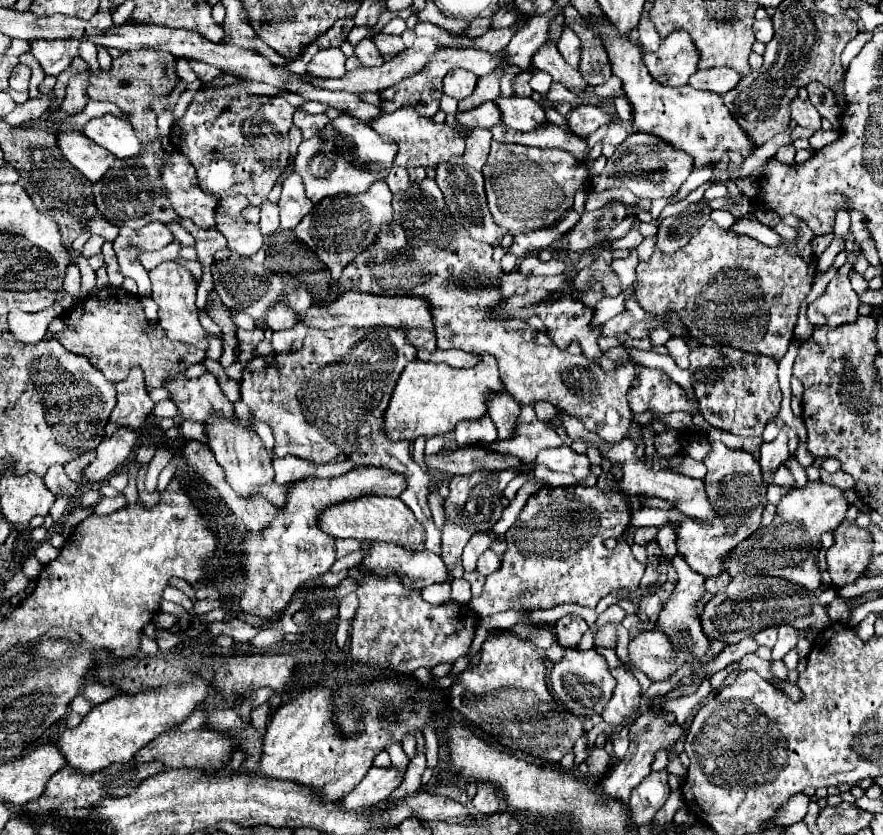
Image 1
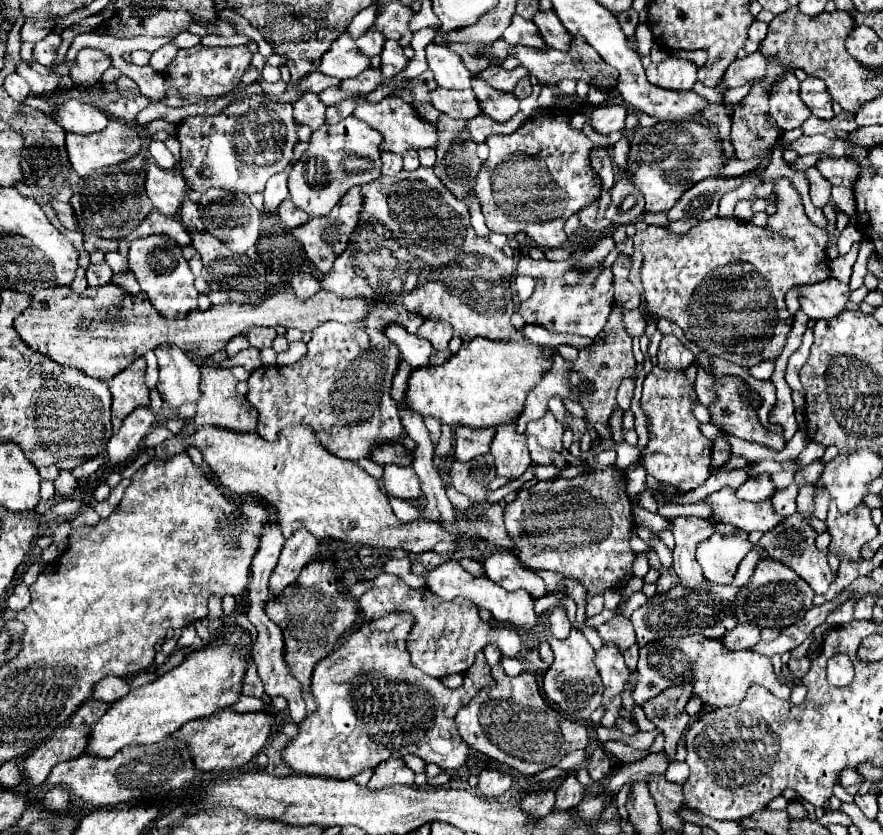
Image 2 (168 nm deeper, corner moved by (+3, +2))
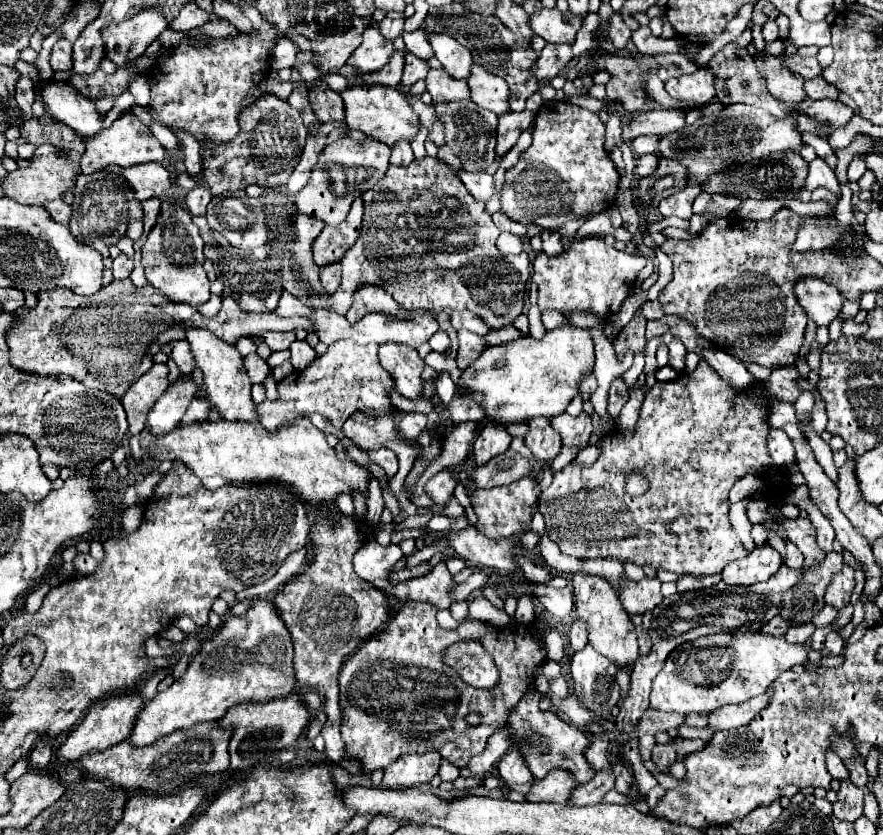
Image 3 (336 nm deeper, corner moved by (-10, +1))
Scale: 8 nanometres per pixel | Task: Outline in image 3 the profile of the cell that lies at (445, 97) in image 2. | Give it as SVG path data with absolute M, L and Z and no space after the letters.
M444 68L430 70L426 76L426 90L430 92L434 102L450 102L450 100L464 100L470 98L468 86L464 80L454 80Z

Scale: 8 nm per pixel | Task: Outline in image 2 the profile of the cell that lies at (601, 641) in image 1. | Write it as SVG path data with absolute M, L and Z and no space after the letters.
M617 615L615 619L603 623L597 627L601 639L605 643L613 643L619 647L619 651L625 651L629 649L633 643L635 643L635 631L633 631L633 625L631 621L625 617L625 615Z

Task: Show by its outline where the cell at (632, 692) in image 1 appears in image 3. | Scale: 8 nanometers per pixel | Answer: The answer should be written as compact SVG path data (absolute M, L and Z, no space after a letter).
M574 574L572 586L574 586L576 612L584 622L588 622L590 646L594 646L596 652L618 662L620 666L626 666L626 664L634 666L634 660L638 658L636 630L634 630L634 624L632 624L632 616L626 612L626 608L622 608L622 602L620 602L616 590L612 588L612 584L606 578L600 578L600 576Z

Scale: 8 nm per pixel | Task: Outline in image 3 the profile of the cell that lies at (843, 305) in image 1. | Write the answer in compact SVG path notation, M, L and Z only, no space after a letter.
M802 276L794 286L794 296L806 316L818 326L828 326L838 316L844 302L838 288L814 276Z

